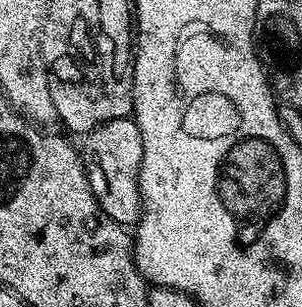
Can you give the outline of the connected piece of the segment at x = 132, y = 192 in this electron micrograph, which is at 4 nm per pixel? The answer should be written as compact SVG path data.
M130 117L112 119L85 134L84 141L84 157L89 165L86 174L104 215L108 215L108 219L116 219L116 223L121 225L137 226L142 215L142 192L138 180L144 155L140 127Z

